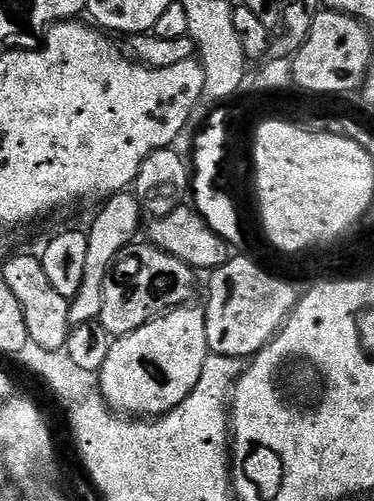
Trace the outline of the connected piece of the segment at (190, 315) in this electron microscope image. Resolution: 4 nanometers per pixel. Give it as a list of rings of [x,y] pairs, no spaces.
[[[194,305],[176,306],[111,341],[104,368],[96,375],[96,386],[115,414],[161,416],[172,412],[196,388],[210,349],[205,309]]]

